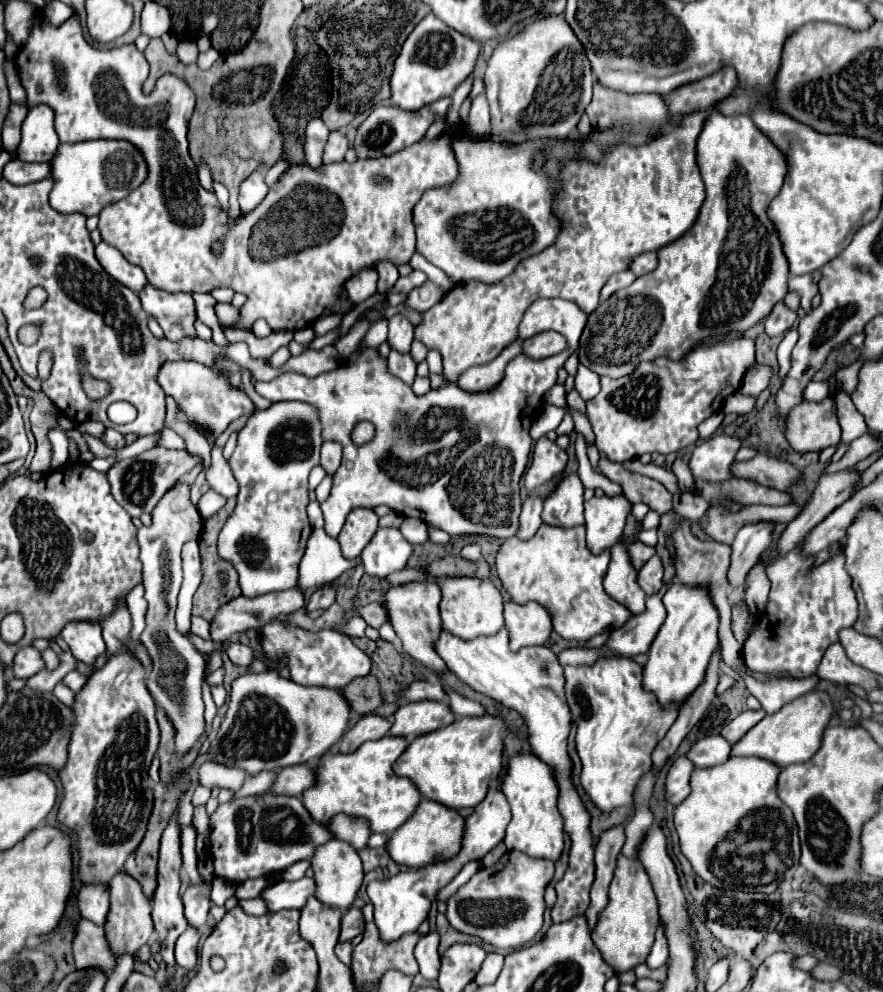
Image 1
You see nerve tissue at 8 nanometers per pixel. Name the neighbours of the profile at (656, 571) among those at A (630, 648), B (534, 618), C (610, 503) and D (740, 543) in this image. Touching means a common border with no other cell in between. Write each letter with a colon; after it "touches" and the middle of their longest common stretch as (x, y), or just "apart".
A: touches (655, 594)
B: apart
C: apart
D: apart

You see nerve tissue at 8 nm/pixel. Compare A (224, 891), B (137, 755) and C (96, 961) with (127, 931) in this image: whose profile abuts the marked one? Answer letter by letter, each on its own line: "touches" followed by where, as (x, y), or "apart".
A: apart
B: touches (114, 874)
C: touches (108, 942)

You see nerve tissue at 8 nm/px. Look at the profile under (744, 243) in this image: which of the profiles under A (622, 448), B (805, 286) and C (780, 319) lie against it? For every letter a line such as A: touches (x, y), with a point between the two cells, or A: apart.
A: touches (670, 358)
B: touches (788, 283)
C: touches (773, 307)

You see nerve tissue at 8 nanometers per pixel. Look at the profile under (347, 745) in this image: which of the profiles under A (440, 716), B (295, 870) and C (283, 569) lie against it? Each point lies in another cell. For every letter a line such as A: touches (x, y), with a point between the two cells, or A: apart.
A: touches (391, 726)
B: apart
C: apart

